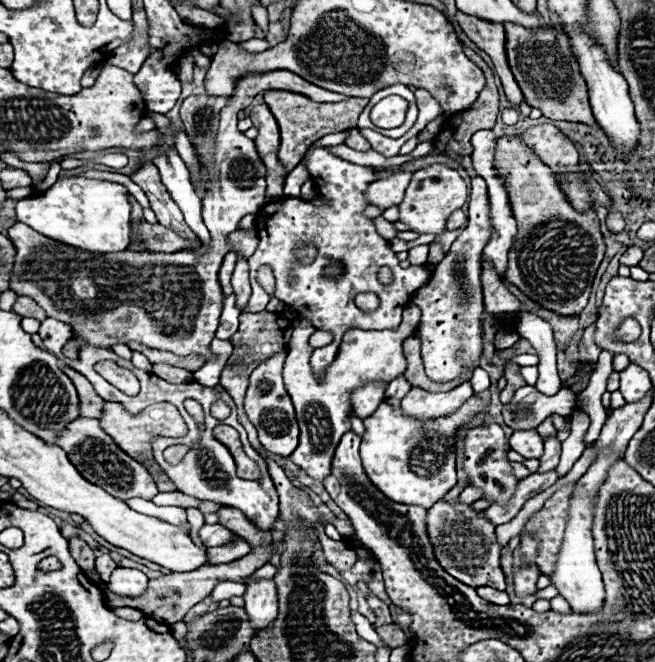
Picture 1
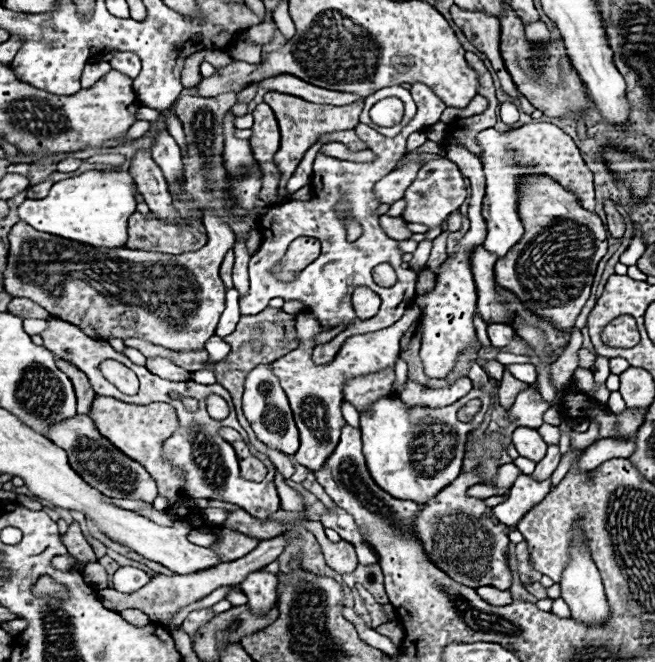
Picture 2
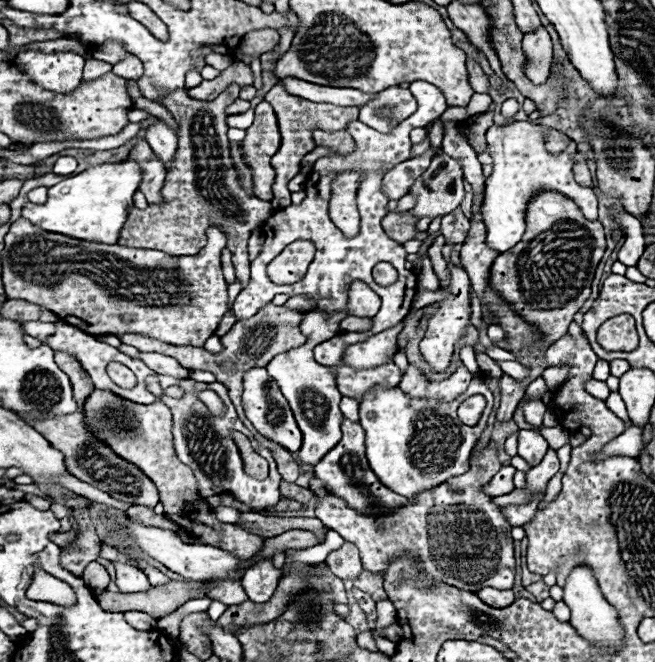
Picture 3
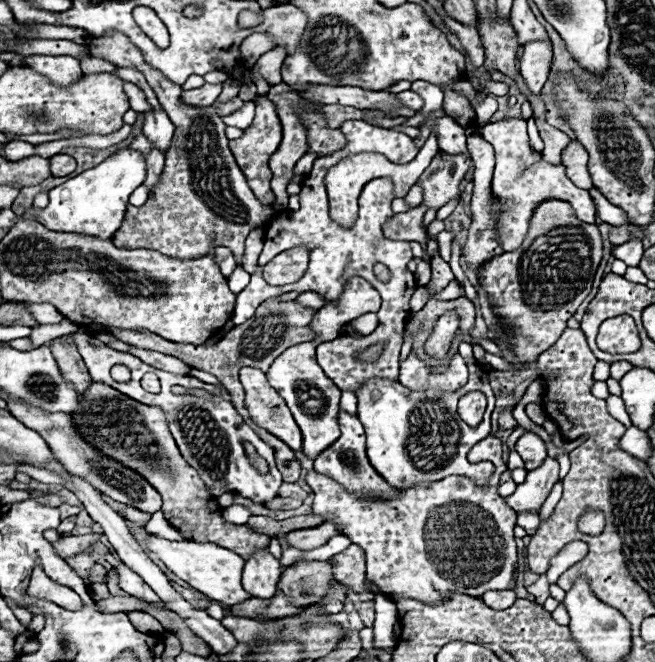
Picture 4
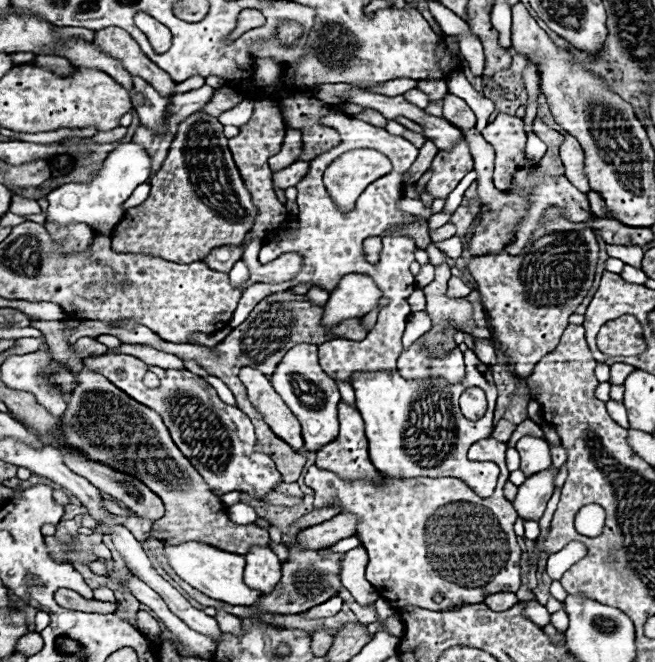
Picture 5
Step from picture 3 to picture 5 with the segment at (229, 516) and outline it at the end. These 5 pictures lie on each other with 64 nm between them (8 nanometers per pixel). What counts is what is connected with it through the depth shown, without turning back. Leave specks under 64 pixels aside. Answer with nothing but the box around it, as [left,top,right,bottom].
[228,502,258,524]

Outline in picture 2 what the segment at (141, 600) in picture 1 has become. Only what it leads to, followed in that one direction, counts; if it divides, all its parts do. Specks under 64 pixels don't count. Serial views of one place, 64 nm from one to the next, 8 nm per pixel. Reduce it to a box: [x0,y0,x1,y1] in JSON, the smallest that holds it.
[100,532,296,622]

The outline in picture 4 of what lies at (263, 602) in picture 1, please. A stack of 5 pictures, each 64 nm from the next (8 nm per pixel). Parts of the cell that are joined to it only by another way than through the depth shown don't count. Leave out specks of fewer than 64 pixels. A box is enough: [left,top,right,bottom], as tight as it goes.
[242,550,282,598]

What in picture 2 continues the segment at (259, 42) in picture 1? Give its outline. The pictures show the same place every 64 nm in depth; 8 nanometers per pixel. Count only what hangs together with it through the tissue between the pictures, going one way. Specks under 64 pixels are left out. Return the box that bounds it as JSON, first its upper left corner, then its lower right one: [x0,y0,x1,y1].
[231,41,262,64]

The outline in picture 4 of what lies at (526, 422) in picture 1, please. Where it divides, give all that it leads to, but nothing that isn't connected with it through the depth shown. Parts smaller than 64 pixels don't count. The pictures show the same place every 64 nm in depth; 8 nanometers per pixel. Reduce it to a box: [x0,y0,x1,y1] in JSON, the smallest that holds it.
[526,402,546,426]

